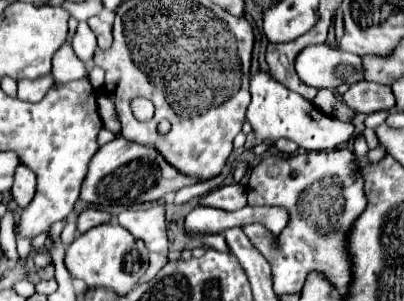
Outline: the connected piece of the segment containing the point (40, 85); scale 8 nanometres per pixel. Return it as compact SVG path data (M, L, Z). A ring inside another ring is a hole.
M44 76L44 78L32 80L32 82L20 82L18 84L18 98L26 100L26 102L40 102L52 86L54 86L52 76Z

